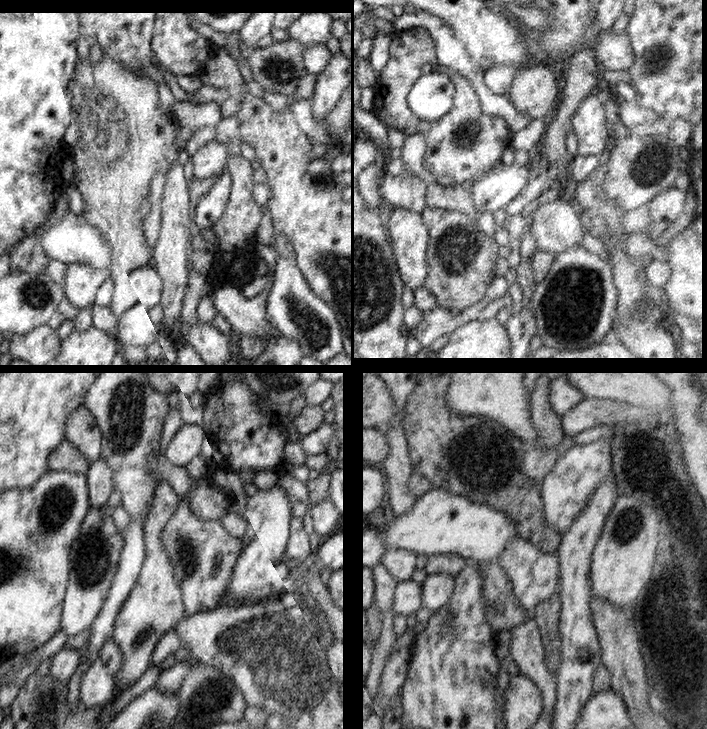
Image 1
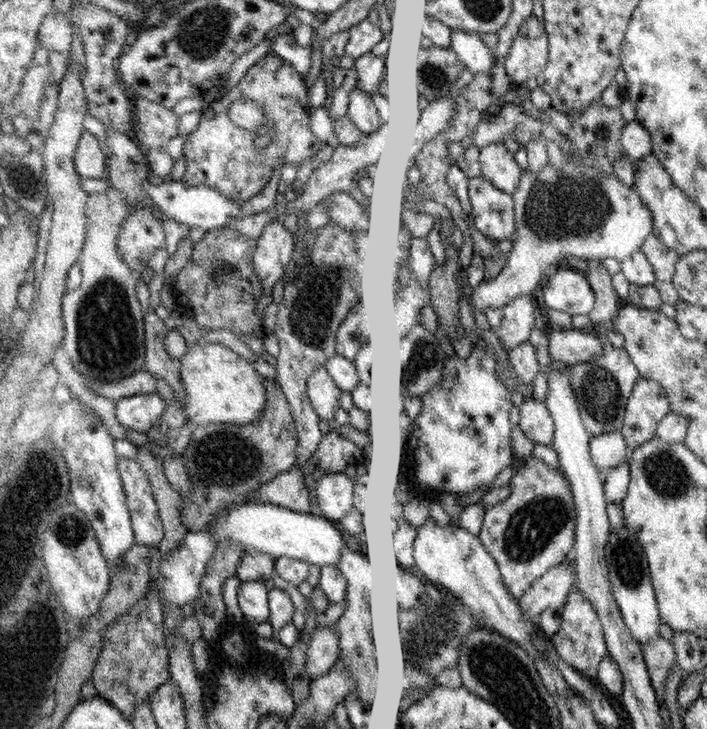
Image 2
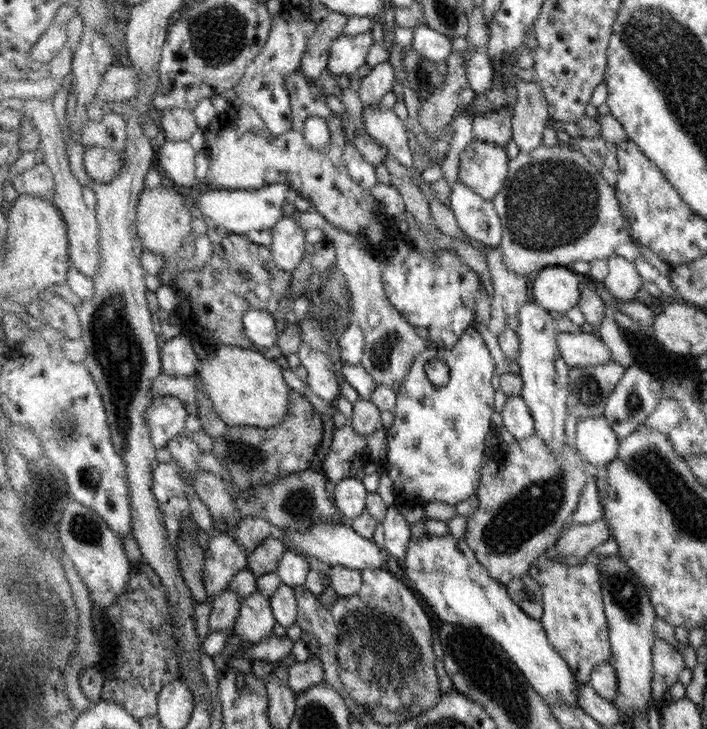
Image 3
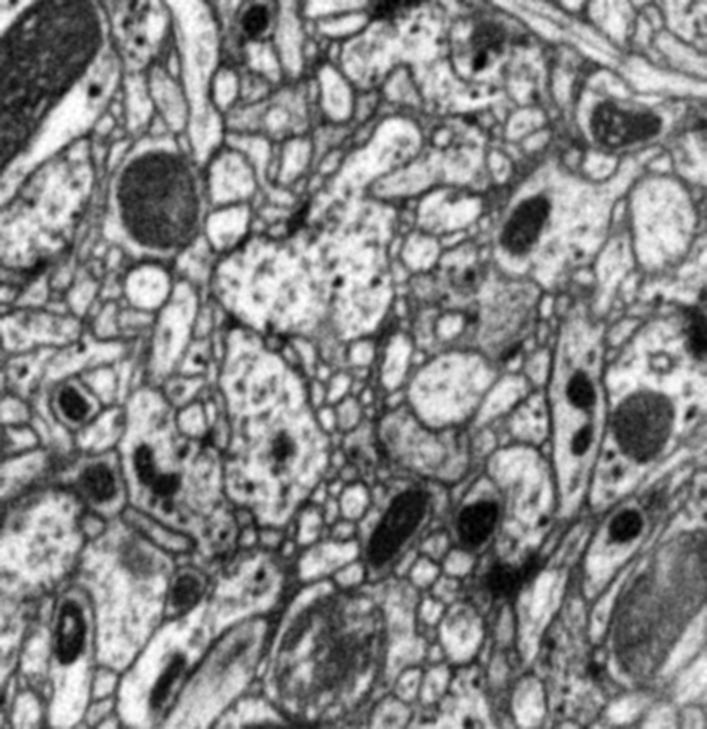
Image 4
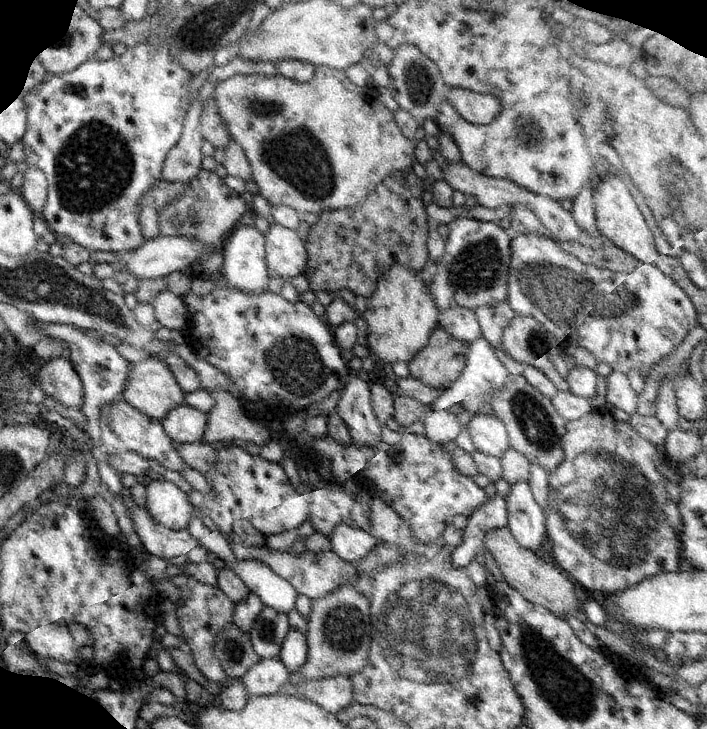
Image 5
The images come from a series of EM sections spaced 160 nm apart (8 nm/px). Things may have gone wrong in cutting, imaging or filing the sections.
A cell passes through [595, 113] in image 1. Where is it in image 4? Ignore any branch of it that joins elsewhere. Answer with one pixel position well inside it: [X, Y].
[598, 166]

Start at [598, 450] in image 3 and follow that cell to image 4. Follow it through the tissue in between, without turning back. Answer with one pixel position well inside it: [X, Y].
[102, 434]

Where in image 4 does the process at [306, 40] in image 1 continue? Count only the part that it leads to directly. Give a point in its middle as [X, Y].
[416, 35]

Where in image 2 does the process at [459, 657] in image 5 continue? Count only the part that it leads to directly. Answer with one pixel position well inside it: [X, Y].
[581, 643]

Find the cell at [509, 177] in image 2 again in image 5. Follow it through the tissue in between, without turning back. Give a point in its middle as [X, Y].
[150, 388]

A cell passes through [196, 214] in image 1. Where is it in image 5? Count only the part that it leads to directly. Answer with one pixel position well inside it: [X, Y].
[184, 423]

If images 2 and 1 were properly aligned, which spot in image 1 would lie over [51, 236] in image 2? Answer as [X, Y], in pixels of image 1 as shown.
[631, 216]

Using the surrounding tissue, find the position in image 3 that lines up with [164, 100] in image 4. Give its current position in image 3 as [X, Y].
[542, 100]

